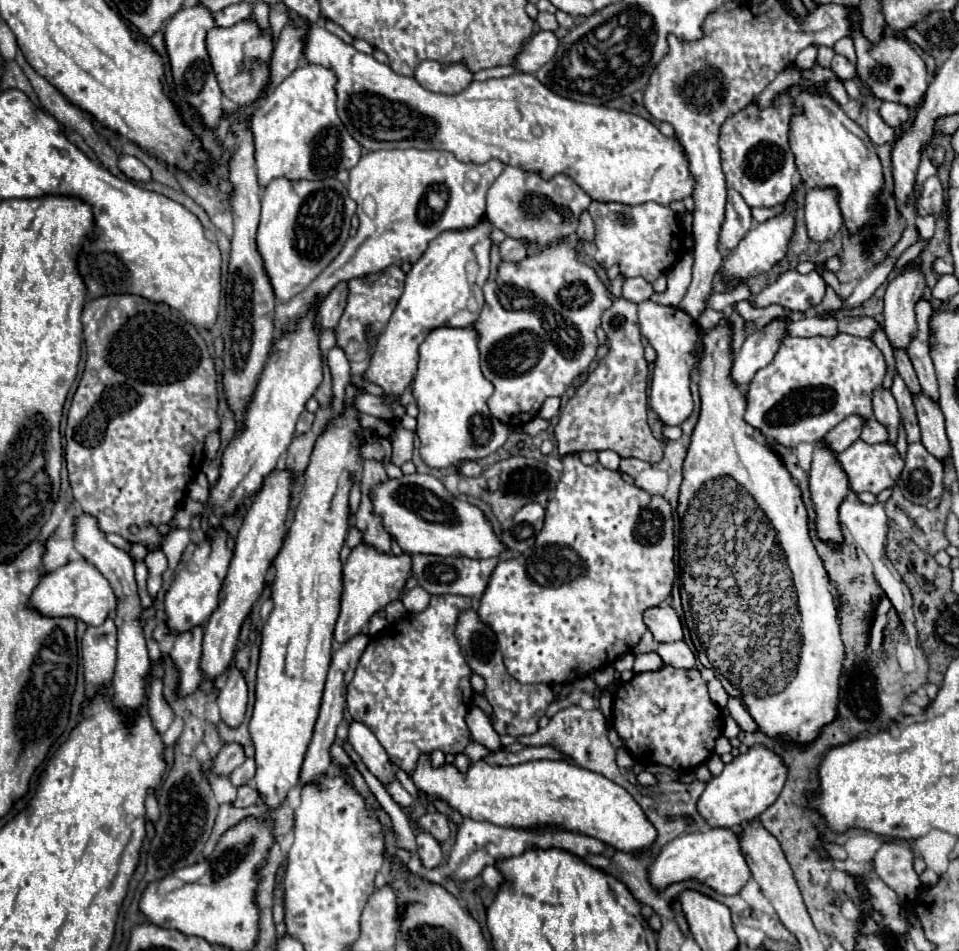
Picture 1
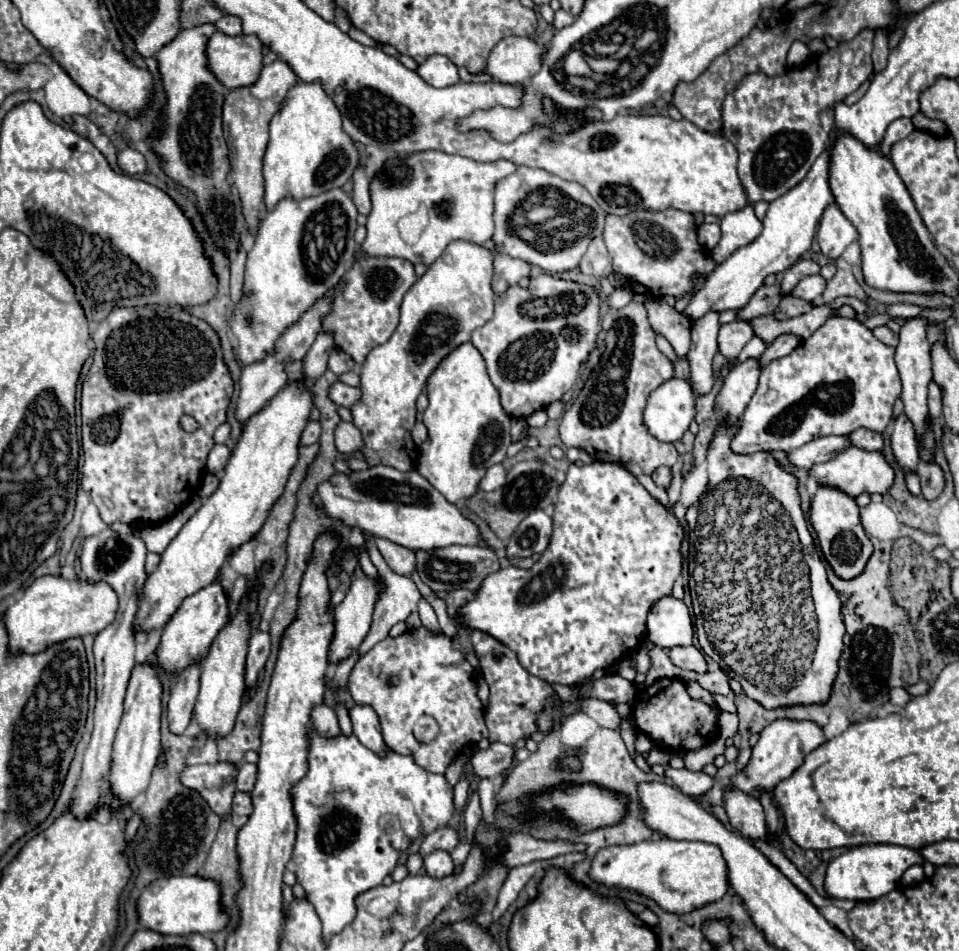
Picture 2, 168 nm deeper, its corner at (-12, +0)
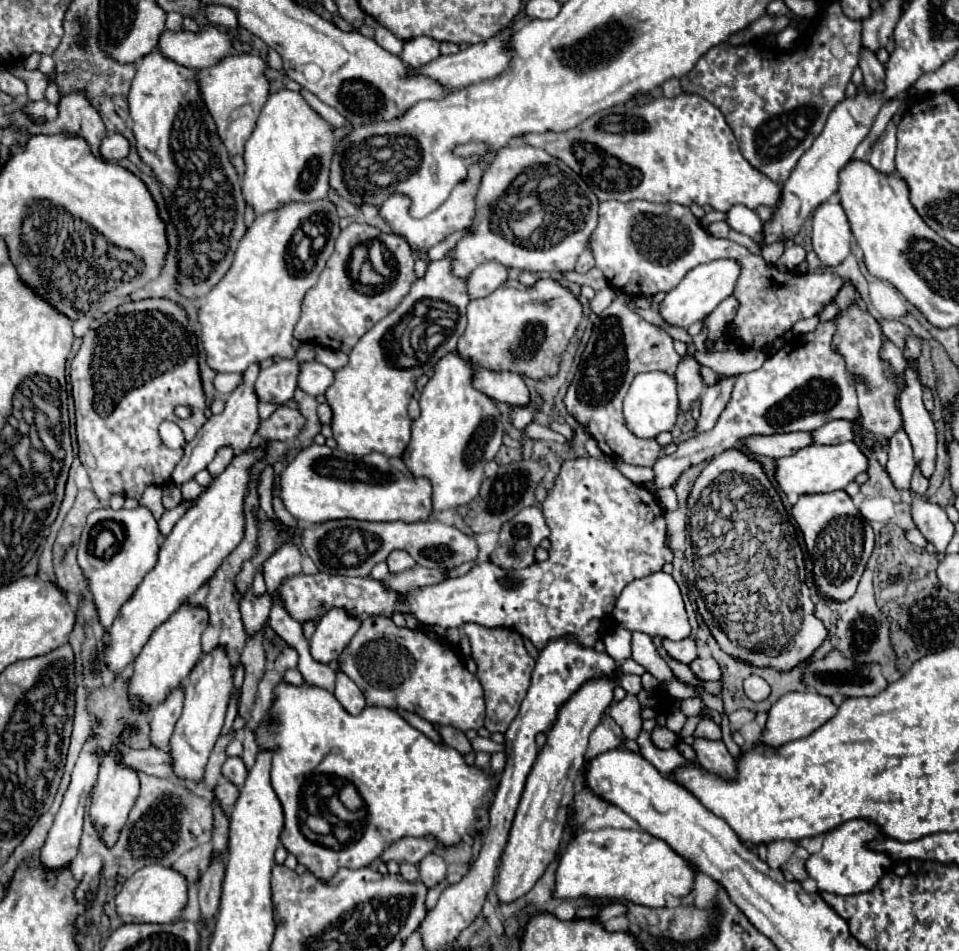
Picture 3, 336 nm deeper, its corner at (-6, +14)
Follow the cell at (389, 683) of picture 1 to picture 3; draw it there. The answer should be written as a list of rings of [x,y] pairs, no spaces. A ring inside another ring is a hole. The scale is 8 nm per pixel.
[[[364,618],[338,662],[340,670],[362,690],[368,706],[404,708],[430,724],[454,726],[462,732],[484,726],[484,690],[448,642],[432,640],[410,628],[398,628],[390,618]]]

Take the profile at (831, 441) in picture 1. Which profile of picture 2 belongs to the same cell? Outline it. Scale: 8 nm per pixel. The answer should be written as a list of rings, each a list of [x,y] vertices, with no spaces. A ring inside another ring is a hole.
[[[826,436],[826,438],[816,438],[802,448],[790,450],[788,458],[794,466],[798,468],[812,468],[812,464],[822,464],[832,460],[832,456],[838,456],[848,448],[848,436]]]

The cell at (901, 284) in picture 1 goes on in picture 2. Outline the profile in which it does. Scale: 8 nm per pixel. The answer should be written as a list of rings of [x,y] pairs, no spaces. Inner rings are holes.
[[[916,316],[916,318],[910,318],[906,324],[902,324],[900,328],[900,344],[896,346],[896,364],[898,364],[898,370],[900,370],[900,378],[902,378],[902,400],[904,400],[904,414],[914,422],[914,428],[916,428],[916,434],[924,434],[922,438],[922,444],[924,448],[920,448],[920,456],[924,460],[932,460],[932,454],[934,454],[934,436],[932,436],[932,430],[926,430],[926,416],[928,416],[928,406],[926,406],[926,396],[928,396],[928,382],[932,380],[932,360],[930,360],[930,342],[926,338],[926,318],[922,316]]]

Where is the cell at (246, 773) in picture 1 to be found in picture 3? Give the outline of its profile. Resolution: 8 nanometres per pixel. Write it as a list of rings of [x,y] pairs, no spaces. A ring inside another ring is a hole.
[[[228,758],[226,762],[224,762],[224,766],[222,766],[222,774],[232,782],[232,784],[236,784],[238,788],[242,788],[244,786],[244,782],[246,782],[246,766],[244,766],[244,762],[242,762],[242,758]]]

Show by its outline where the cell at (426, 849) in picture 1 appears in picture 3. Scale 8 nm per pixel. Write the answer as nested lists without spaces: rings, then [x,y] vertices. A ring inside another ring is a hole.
[[[428,854],[418,864],[418,870],[420,870],[420,880],[424,882],[426,888],[434,888],[442,880],[446,880],[446,862],[436,854]]]

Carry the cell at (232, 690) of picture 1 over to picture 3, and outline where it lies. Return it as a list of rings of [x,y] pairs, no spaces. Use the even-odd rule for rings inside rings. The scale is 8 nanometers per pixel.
[[[252,590],[244,594],[244,598],[240,600],[240,612],[248,634],[258,632],[266,624],[270,608],[272,608],[272,598],[268,592],[262,596],[256,596]]]

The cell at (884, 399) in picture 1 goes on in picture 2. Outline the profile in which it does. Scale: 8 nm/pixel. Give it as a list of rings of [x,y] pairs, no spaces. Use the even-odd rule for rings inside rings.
[[[904,412],[892,424],[890,442],[892,442],[892,452],[894,452],[894,458],[896,458],[898,466],[904,472],[906,470],[916,470],[916,464],[920,460],[916,430],[912,428],[912,420],[908,420],[908,416],[904,416]]]

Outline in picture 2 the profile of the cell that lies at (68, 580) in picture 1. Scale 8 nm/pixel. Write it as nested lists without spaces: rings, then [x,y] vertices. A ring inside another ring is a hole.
[[[42,576],[30,588],[26,588],[24,596],[14,602],[4,614],[4,624],[10,636],[10,648],[12,652],[36,654],[48,648],[50,644],[62,642],[66,638],[98,634],[108,624],[112,624],[116,608],[116,592],[112,592],[112,586],[104,584],[102,580],[92,584],[84,578],[66,580],[62,576]]]

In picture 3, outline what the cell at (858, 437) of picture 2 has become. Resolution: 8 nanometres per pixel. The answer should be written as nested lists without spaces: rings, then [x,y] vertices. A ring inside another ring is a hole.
[[[832,420],[812,432],[812,444],[840,444],[854,438],[854,426],[848,420]]]

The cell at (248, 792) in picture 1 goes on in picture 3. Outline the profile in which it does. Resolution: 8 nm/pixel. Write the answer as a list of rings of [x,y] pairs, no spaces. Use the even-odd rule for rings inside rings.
[[[228,780],[218,782],[218,786],[214,788],[214,794],[216,794],[216,800],[220,802],[220,806],[224,810],[230,810],[234,806],[234,802],[238,800],[238,788]]]

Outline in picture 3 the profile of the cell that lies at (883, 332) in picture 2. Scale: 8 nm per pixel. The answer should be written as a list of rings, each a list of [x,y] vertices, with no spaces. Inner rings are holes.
[[[882,320],[880,326],[882,326],[884,336],[886,336],[890,342],[894,342],[898,348],[904,348],[904,344],[906,344],[906,334],[910,334],[910,328],[908,328],[908,326],[904,326],[904,324],[898,322],[898,320]]]

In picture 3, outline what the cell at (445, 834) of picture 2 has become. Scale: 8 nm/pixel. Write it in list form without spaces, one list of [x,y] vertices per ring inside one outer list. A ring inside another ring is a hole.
[[[402,838],[394,844],[390,844],[382,854],[380,860],[382,862],[410,862],[410,864],[418,864],[426,854],[430,854],[436,848],[436,842],[432,838],[422,840],[422,838]]]

